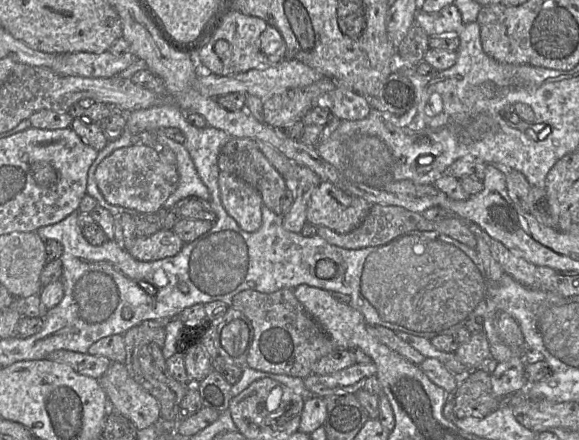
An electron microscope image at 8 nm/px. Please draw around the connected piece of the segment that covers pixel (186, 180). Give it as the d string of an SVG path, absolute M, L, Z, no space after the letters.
M156 131L157 143L168 147L176 156L176 166L179 175L177 189L164 202L162 208L170 209L186 197L197 197L210 202L210 192L200 179L192 158L182 143L166 137L161 131Z

